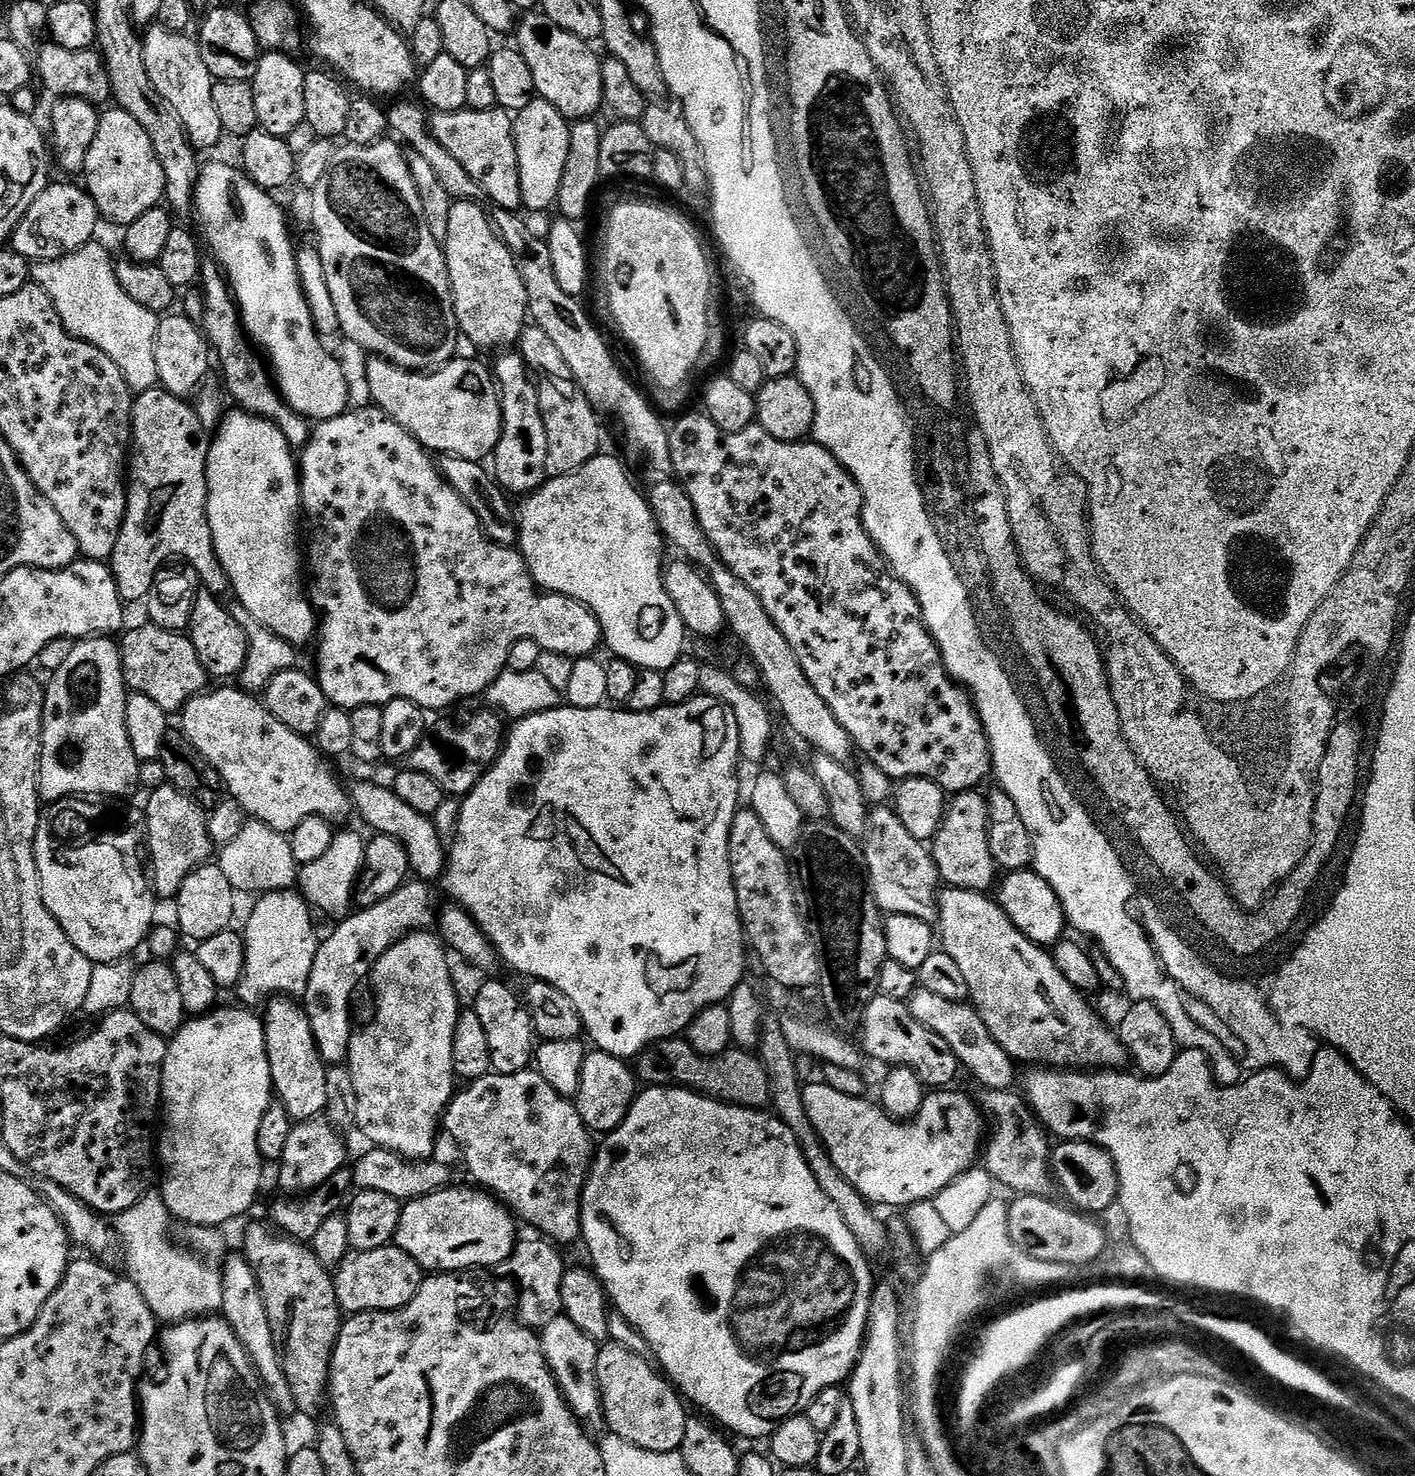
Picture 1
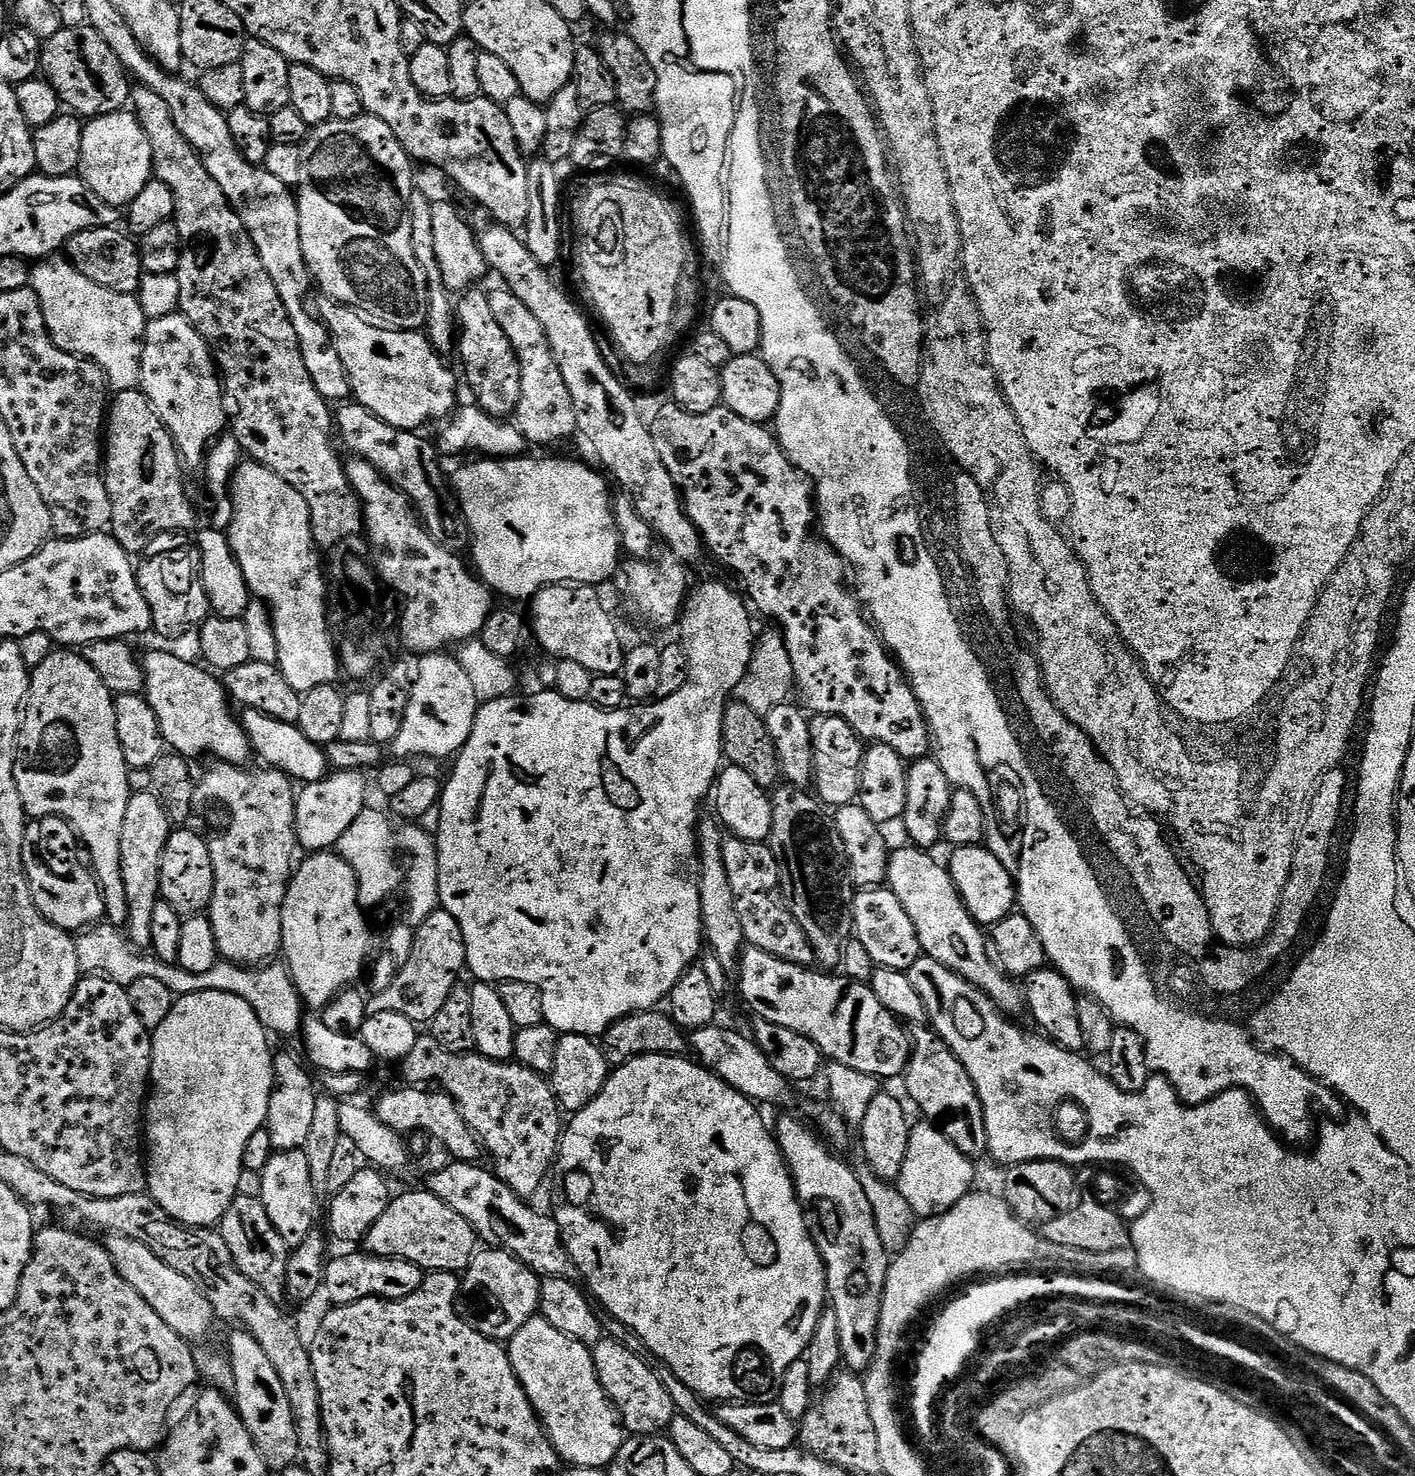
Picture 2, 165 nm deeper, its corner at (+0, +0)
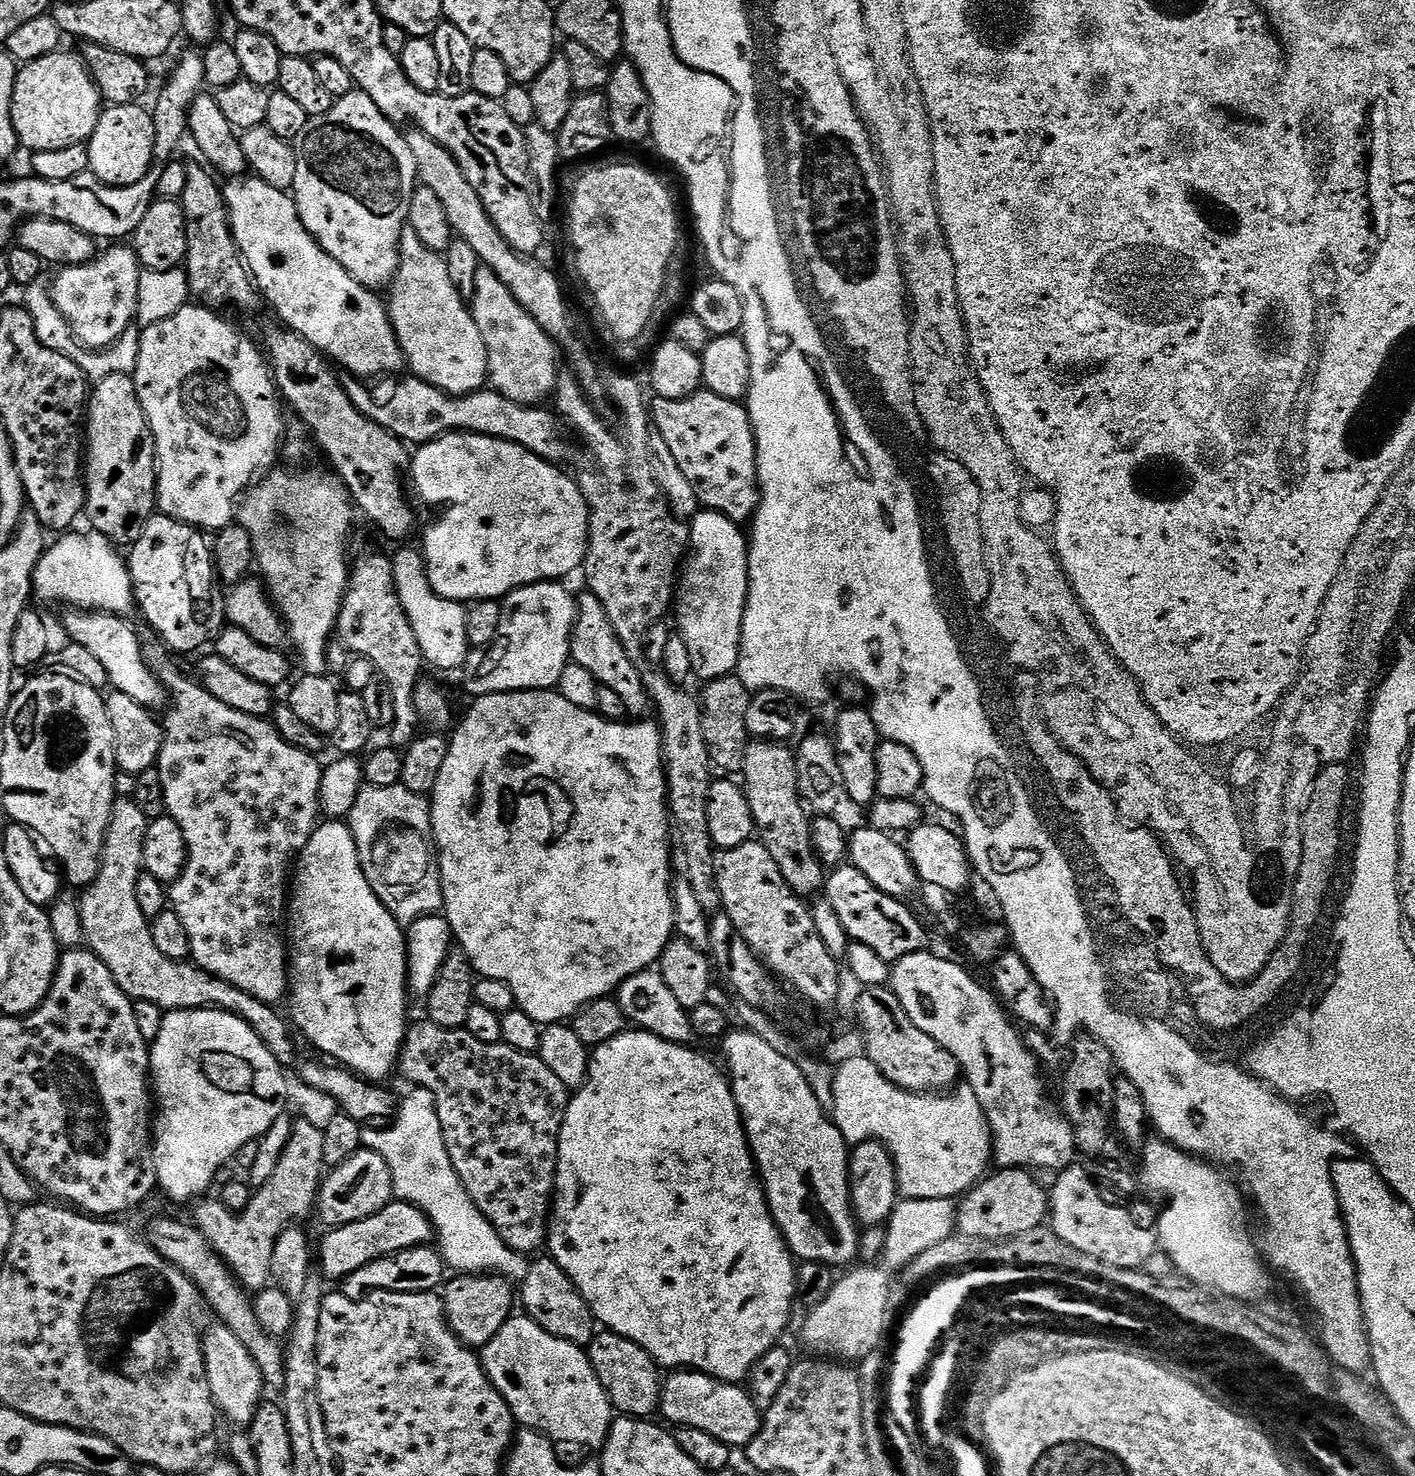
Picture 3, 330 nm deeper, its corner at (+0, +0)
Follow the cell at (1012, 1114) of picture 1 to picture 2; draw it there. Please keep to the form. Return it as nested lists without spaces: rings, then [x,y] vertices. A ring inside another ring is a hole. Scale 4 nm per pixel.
[[[913,1027],[910,1032],[910,1039],[913,1043],[912,1058],[902,1080],[902,1083],[908,1087],[909,1097],[907,1096],[907,1099],[909,1101],[912,1099],[920,1107],[920,1112],[924,1115],[921,1117],[939,1128],[947,1140],[954,1142],[954,1146],[963,1156],[977,1158],[976,1156],[985,1155],[988,1152],[988,1135],[984,1121],[984,1107],[980,1104],[980,1095],[966,1070],[966,1066],[962,1066],[962,1062],[945,1046],[944,1041],[927,1027]]]

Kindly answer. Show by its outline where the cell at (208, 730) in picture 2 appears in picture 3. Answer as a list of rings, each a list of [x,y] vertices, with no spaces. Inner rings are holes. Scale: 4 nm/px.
[[[87,610],[65,611],[64,628],[68,631],[67,639],[78,646],[86,646],[108,675],[108,683],[113,689],[134,698],[143,708],[163,709],[170,697],[164,683],[156,677],[146,659],[146,652],[140,649],[140,638],[131,619],[115,616],[109,612],[90,612]]]

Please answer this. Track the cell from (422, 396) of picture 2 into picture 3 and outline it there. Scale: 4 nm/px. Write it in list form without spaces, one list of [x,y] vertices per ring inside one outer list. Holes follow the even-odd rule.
[[[245,174],[232,178],[223,185],[224,204],[228,207],[228,225],[232,227],[232,237],[240,251],[240,257],[252,275],[252,282],[261,297],[268,299],[270,307],[276,311],[281,325],[291,328],[312,348],[324,353],[333,365],[354,376],[384,376],[387,372],[396,372],[405,367],[404,356],[392,330],[388,311],[383,299],[380,300],[375,291],[364,288],[350,275],[330,254],[318,246],[318,242],[302,226],[300,215],[296,209],[295,199],[288,192],[278,190],[266,182],[262,182],[255,174]]]

